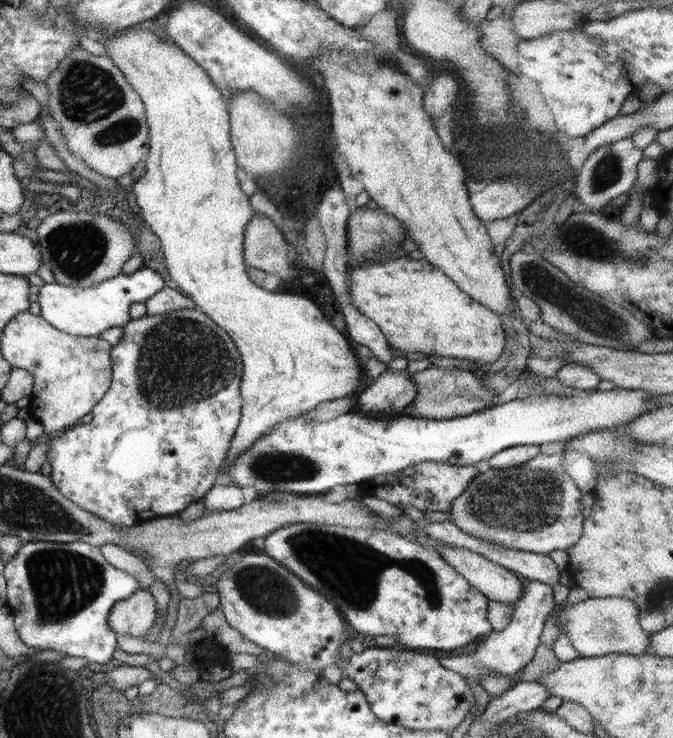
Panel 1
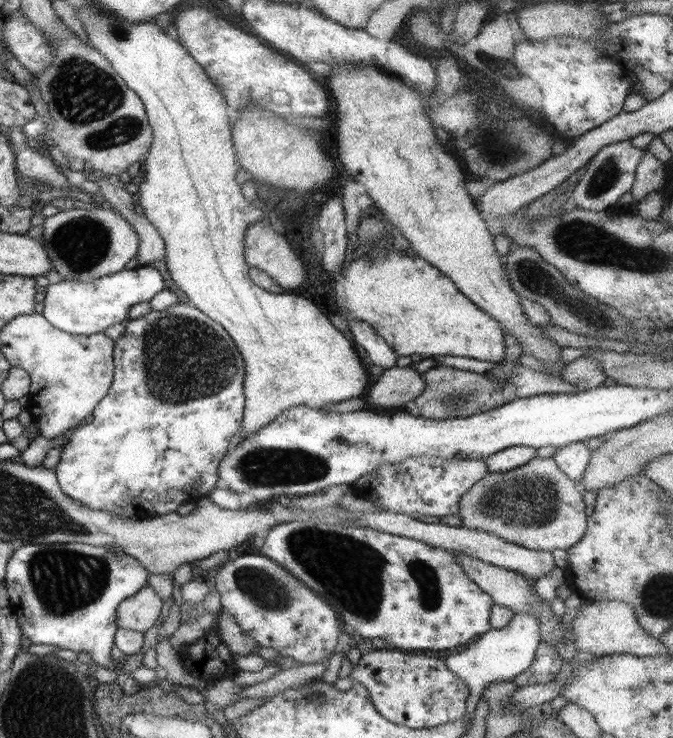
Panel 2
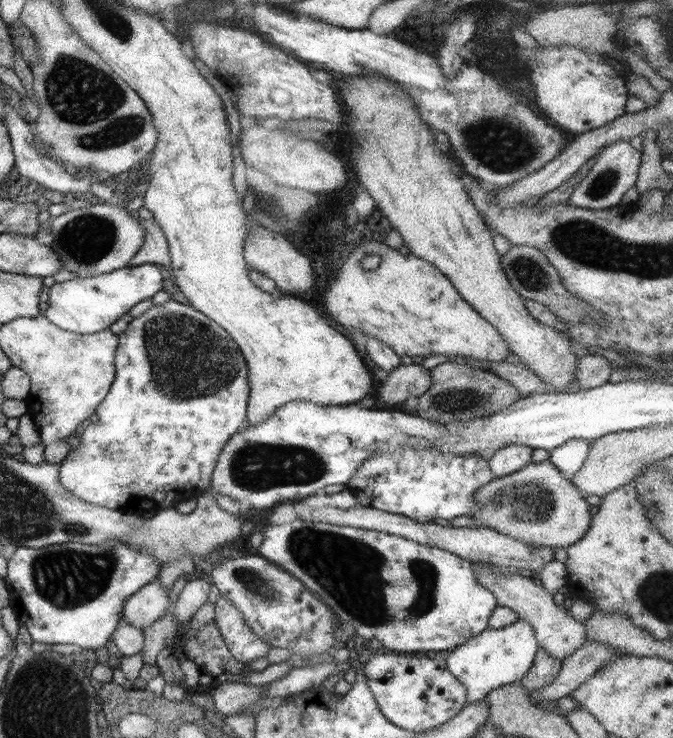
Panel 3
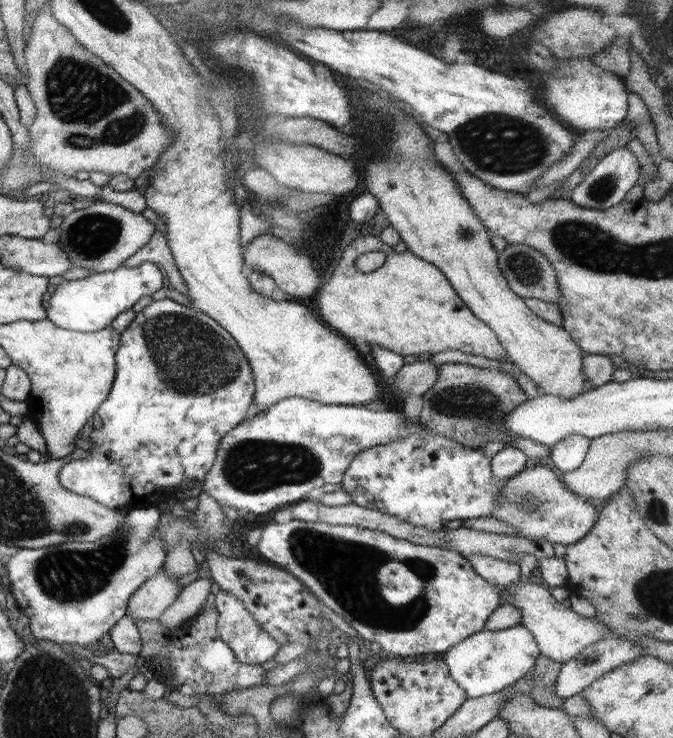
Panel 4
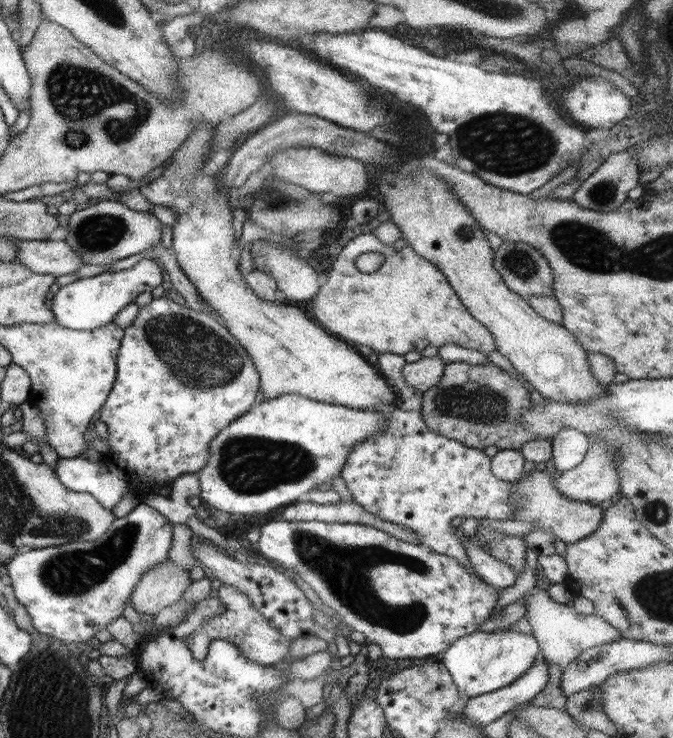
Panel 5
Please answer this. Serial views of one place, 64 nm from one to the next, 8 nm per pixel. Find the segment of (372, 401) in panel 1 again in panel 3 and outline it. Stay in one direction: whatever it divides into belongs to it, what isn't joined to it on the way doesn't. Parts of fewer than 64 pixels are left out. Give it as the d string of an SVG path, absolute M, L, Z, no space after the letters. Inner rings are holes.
M418 364L399 365L389 372L384 381L376 381L373 393L377 401L387 406L401 404L413 396L419 397L429 388L429 369Z

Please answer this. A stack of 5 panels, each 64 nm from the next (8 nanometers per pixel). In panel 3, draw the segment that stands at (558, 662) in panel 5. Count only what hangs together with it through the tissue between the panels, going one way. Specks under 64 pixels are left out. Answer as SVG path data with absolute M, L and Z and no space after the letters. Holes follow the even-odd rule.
M471 563L471 571L475 573L475 579L493 594L496 606L513 610L518 620L527 622L529 626L532 626L538 646L541 646L543 650L547 650L553 657L562 661L565 656L569 656L585 643L585 629L583 629L585 625L583 625L583 621L573 620L563 607L558 608L555 606L552 596L543 591L531 579L518 574L497 576L493 570L474 563Z

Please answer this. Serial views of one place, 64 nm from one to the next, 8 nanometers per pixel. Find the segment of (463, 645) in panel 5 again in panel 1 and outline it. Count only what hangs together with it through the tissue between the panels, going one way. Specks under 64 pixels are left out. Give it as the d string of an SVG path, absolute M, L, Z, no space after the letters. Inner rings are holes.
M523 580L521 588L521 599L513 606L512 618L503 630L493 631L484 635L478 640L478 644L472 653L441 657L437 661L447 670L467 676L475 682L479 681L479 676L497 672L501 676L514 678L522 668L531 660L533 652L539 642L539 635L543 632L543 624L553 609L552 585L539 581Z

